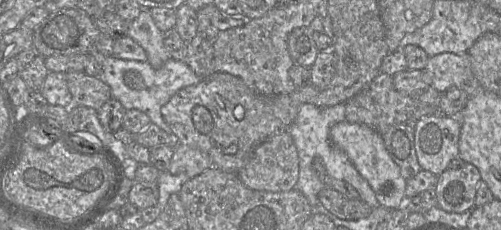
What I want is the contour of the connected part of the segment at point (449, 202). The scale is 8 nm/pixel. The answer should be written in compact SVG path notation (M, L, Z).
M470 163L460 169L446 169L438 176L434 188L438 207L452 213L472 211L480 180L478 168Z

